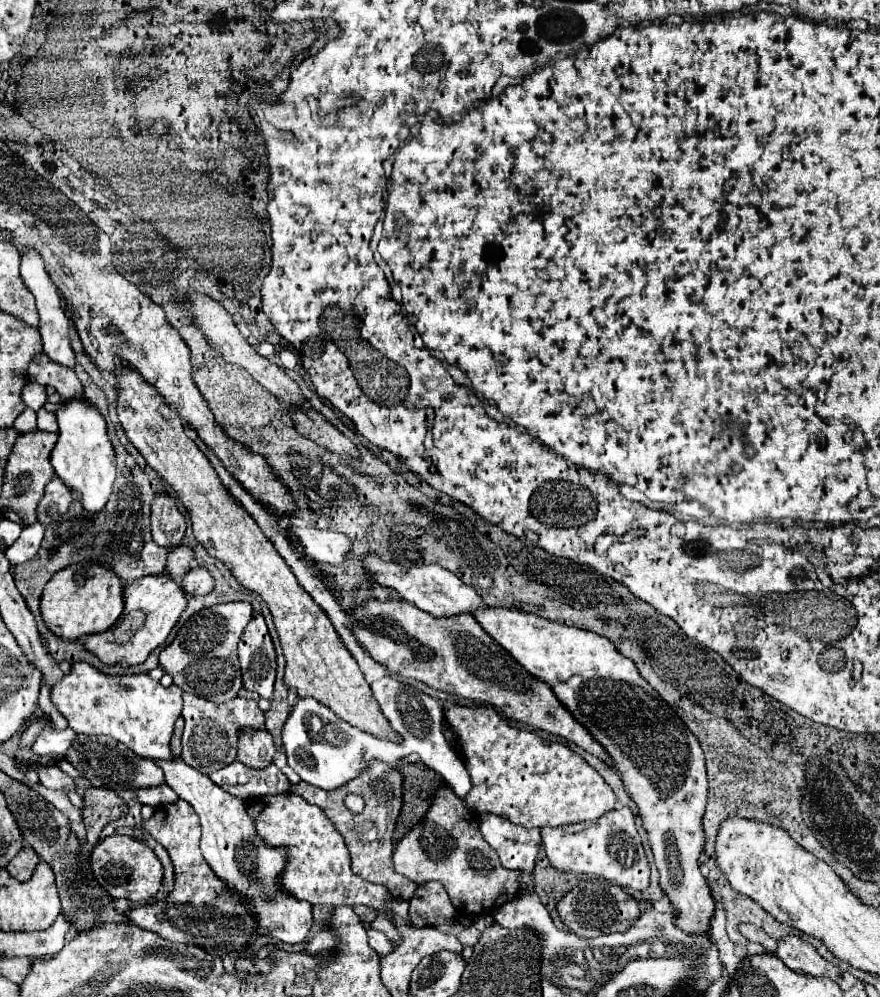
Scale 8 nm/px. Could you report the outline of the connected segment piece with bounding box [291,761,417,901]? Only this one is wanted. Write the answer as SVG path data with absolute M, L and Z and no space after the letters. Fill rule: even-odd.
M375 761L375 765L371 765L371 769L367 769L367 773L363 773L361 777L351 781L351 785L345 785L343 789L335 789L335 791L327 793L325 789L315 789L315 787L311 787L303 781L299 785L293 785L291 791L303 795L303 799L307 799L309 803L321 807L325 811L325 815L333 821L333 825L337 827L337 831L343 835L343 839L347 843L347 849L349 849L349 855L351 855L351 869L353 869L355 875L359 875L359 877L363 877L371 883L379 883L379 885L387 887L387 891L393 897L409 901L411 895L417 889L417 883L407 879L405 875L395 873L395 869L391 865L393 831L395 831L395 823L397 823L397 817L399 817L399 811L401 811L401 805L403 805L401 783L403 783L403 777L395 767ZM349 793L361 795L365 799L363 813L353 815L353 813L347 811L343 801ZM363 825L373 825L373 829L361 829Z

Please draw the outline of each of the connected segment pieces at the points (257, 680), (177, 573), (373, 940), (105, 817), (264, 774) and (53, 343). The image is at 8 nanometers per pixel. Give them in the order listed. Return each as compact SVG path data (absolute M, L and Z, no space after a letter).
M255 615L245 627L239 641L239 663L243 673L243 687L259 693L263 699L273 699L275 683L275 649L269 637L263 615Z
M181 545L181 547L171 549L169 555L167 555L165 573L167 573L171 579L179 581L179 579L189 571L191 559L193 559L193 551L191 551L189 547L183 547L183 545Z
M369 929L369 945L379 953L379 955L389 955L393 949L391 949L391 941L383 935L383 933L379 933L379 931L375 931L375 929Z
M97 787L87 789L83 795L83 825L87 833L85 833L85 843L81 843L81 851L87 853L99 841L101 829L109 821L115 821L125 813L127 805L117 793Z
M233 761L231 765L209 773L207 775L213 783L217 783L227 793L249 799L249 797L261 797L261 795L279 795L287 793L291 783L285 777L281 769L277 769L273 763L263 769L253 769L243 765L241 761Z
M23 253L21 255L20 265L21 277L24 280L27 288L33 293L35 299L37 299L37 311L39 311L39 333L43 337L43 353L63 365L63 367L69 367L69 369L75 369L77 361L75 361L75 353L71 349L71 343L69 343L69 319L65 315L65 311L61 309L61 297L59 293L55 291L53 282L51 281L47 271L43 269L43 259L37 257L37 253Z

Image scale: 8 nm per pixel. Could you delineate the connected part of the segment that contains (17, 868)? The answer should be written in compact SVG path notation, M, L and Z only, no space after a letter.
M23 847L5 867L7 873L11 873L11 877L15 877L17 881L27 881L35 869L35 865L39 863L39 857L33 853L31 847Z

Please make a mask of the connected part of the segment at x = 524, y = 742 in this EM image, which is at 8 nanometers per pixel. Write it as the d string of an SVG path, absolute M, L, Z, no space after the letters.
M447 699L443 701L443 713L447 727L451 727L457 735L455 751L461 755L471 777L473 787L465 797L465 805L475 813L493 813L509 819L515 825L523 825L527 829L541 829L595 821L615 807L617 799L611 787L581 755L571 751L567 745L557 741L551 743L527 729L511 727L505 719L499 717L499 713L493 707L465 707Z

